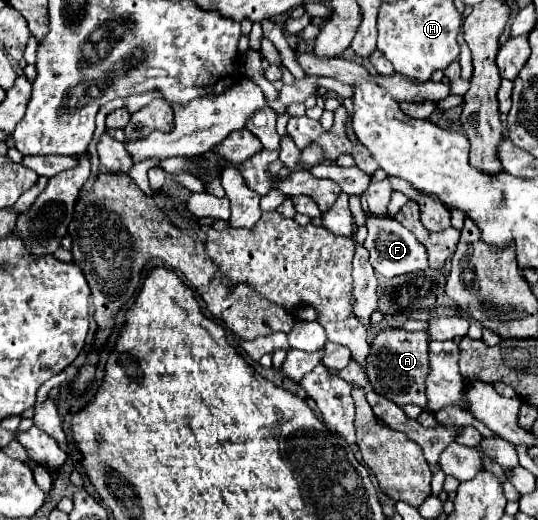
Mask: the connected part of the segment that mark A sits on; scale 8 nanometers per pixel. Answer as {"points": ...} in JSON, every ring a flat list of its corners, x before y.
{"points":[[404,329,380,331,374,337,368,355,368,381,372,389,400,407,414,403,428,411,428,399,424,393,424,377,428,377,428,343,430,339,426,331]]}

